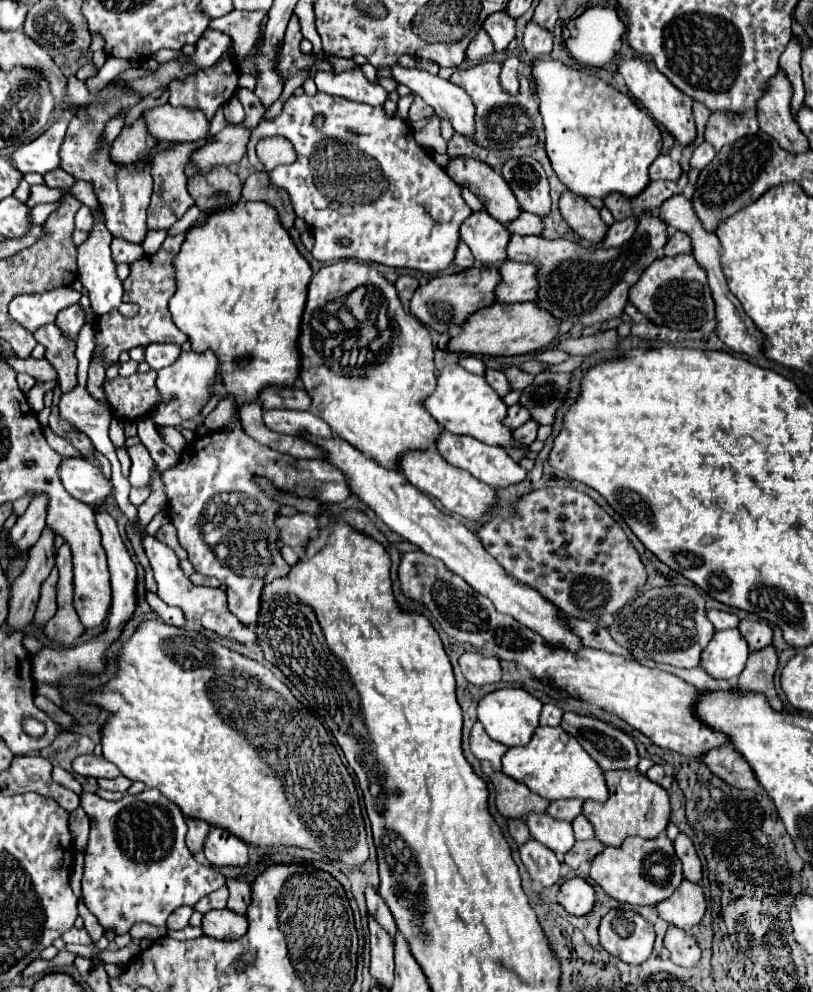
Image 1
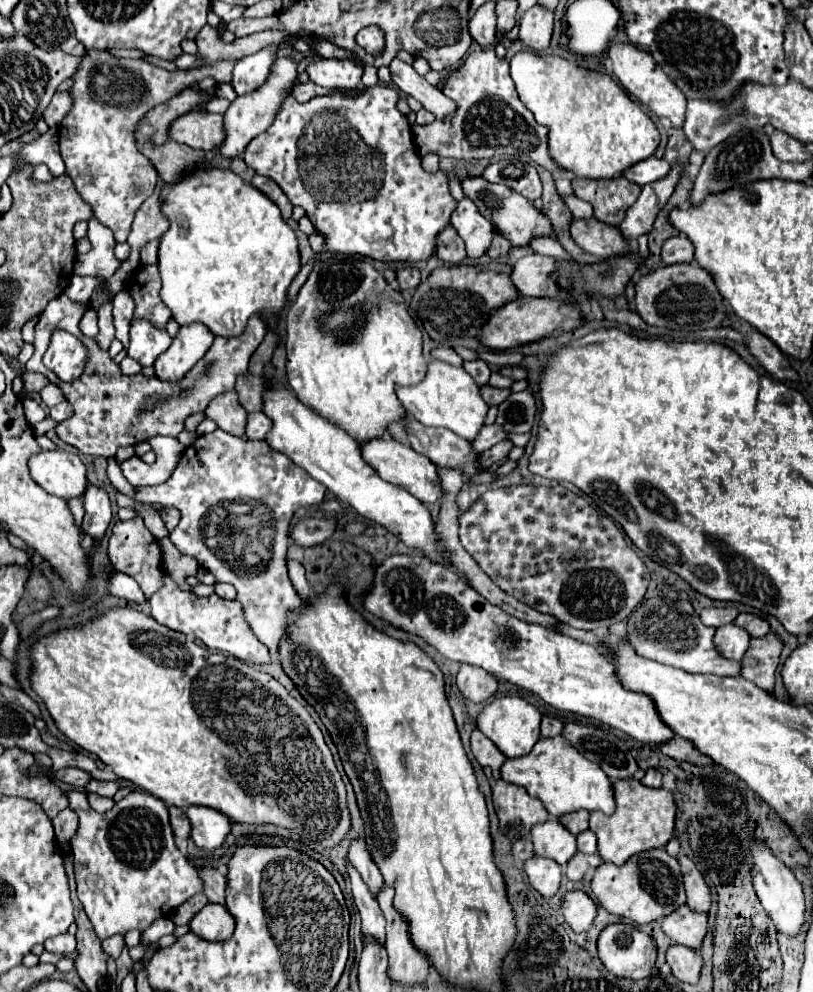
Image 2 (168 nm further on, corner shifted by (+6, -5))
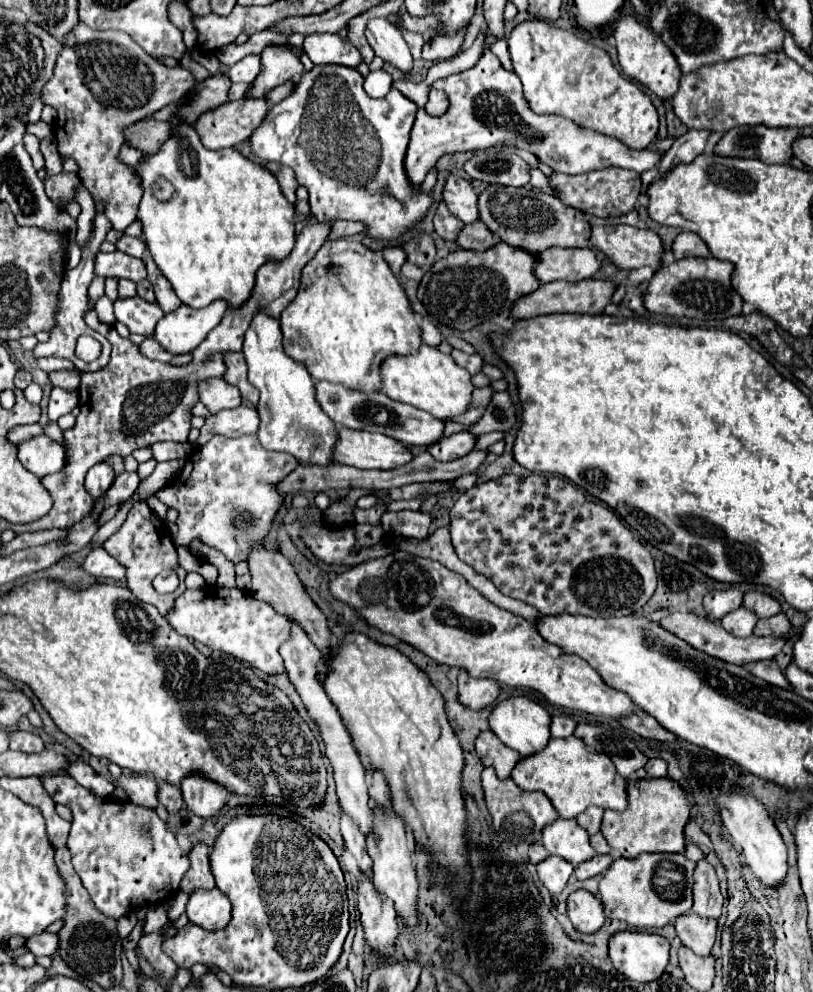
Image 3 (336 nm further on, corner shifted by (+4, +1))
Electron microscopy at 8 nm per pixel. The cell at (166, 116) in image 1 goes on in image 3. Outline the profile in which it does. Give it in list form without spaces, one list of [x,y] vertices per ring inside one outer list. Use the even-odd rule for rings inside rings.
[[[245,98],[205,112],[193,126],[209,150],[219,150],[247,140],[261,126],[267,112],[265,100]]]

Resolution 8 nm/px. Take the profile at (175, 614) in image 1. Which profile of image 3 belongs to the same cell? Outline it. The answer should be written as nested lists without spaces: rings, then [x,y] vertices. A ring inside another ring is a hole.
[[[95,548],[95,550],[91,550],[89,556],[87,556],[85,562],[83,562],[83,568],[85,568],[89,574],[97,576],[97,578],[111,578],[111,580],[115,580],[115,582],[119,582],[119,580],[125,578],[123,566],[117,564],[115,558],[111,558],[105,548]]]

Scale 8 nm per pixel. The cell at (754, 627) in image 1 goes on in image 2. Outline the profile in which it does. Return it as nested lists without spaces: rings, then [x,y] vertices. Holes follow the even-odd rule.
[[[739,614],[739,616],[735,618],[735,624],[737,624],[739,628],[747,630],[747,634],[749,634],[751,638],[763,638],[763,636],[769,634],[769,624],[763,622],[761,618],[753,616],[753,614]]]

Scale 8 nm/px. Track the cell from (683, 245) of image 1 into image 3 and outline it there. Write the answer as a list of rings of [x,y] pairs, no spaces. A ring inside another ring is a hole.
[[[681,232],[673,242],[673,254],[677,260],[689,258],[689,256],[711,256],[707,244],[695,234],[695,232]]]

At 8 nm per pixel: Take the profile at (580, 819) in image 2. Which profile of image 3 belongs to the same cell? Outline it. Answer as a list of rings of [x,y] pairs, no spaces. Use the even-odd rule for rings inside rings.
[[[591,806],[591,808],[587,808],[583,814],[577,816],[577,822],[579,822],[589,834],[595,834],[595,832],[599,832],[599,828],[601,828],[601,818],[603,818],[603,808]]]

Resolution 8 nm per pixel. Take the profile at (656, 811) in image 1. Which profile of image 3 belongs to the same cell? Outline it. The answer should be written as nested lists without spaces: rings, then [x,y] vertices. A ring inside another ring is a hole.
[[[633,778],[627,782],[629,806],[623,812],[607,810],[601,834],[623,858],[635,858],[643,852],[685,852],[683,828],[691,818],[687,792],[671,778]]]

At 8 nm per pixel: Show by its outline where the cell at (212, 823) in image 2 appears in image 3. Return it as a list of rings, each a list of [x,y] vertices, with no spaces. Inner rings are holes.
[[[203,774],[185,776],[181,792],[187,808],[201,818],[217,816],[227,802],[227,788]]]

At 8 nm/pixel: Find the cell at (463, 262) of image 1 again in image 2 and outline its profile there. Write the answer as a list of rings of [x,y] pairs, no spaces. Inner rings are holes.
[[[449,226],[447,230],[443,230],[437,238],[437,256],[447,262],[447,264],[461,264],[465,260],[465,244],[461,242],[457,230],[453,230],[453,226]]]

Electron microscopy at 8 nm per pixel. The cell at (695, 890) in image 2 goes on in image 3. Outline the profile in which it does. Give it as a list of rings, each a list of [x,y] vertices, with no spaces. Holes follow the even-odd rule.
[[[705,860],[697,862],[695,884],[693,884],[693,912],[701,918],[719,918],[723,908],[723,894],[719,890],[719,880],[713,866]]]

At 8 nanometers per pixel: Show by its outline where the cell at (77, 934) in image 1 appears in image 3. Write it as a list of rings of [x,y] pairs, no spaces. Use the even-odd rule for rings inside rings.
[[[39,934],[39,936],[31,936],[25,946],[31,954],[35,956],[53,956],[57,952],[57,944],[59,944],[59,938],[57,934]]]

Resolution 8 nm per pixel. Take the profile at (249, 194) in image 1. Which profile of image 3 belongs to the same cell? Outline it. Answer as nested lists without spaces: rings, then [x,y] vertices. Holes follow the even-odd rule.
[[[269,162],[267,168],[269,168],[271,172],[275,172],[279,184],[281,184],[281,190],[283,190],[283,194],[285,194],[285,198],[287,198],[289,202],[295,202],[295,200],[297,200],[297,198],[295,198],[295,190],[297,190],[297,186],[299,186],[299,184],[297,184],[297,178],[295,178],[295,172],[293,172],[289,166],[283,166],[283,164],[277,164],[277,162]]]

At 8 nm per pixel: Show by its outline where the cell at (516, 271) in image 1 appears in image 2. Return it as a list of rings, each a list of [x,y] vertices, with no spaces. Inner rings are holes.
[[[531,254],[521,258],[511,272],[511,280],[519,292],[519,296],[535,296],[535,298],[557,298],[557,286],[547,278],[555,268],[555,260],[541,254]]]

